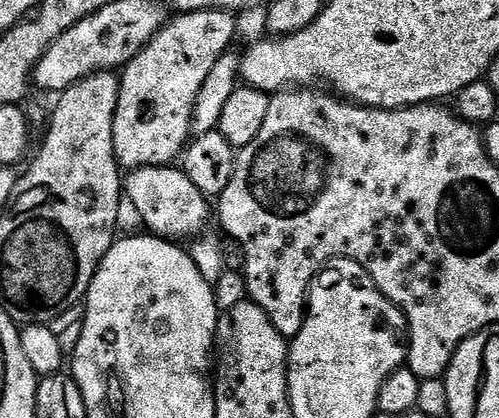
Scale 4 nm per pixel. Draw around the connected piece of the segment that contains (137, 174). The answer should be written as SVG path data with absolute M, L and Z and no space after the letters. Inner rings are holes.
M144 164L141 168L130 169L125 176L125 196L131 199L135 212L148 224L150 231L164 238L191 236L204 231L203 223L207 220L208 197L179 166L167 164ZM175 167L175 168L171 168ZM194 232L199 232L195 233Z

